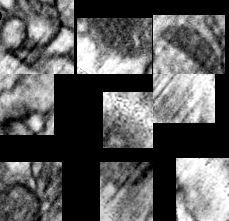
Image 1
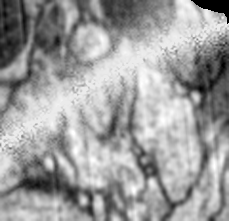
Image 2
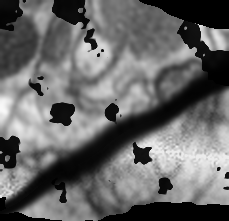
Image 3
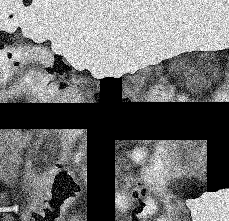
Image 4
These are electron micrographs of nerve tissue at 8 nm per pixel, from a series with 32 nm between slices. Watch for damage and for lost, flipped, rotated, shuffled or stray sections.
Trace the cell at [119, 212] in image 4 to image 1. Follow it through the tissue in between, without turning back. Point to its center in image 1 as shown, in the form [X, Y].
[39, 29]

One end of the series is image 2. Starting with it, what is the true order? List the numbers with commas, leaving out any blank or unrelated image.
2, 3, 1, 4

